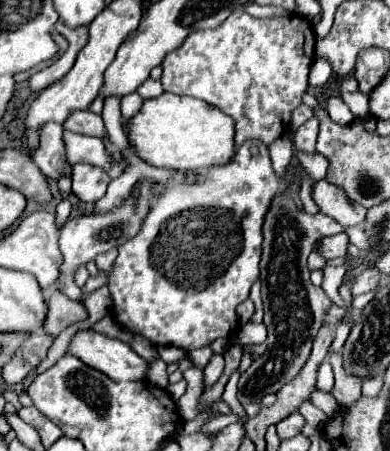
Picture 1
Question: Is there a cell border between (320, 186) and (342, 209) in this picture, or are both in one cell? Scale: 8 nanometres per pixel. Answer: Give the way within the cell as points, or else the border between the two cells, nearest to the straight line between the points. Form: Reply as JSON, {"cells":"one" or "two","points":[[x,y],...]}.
{"cells":"one","points":[[326,202]]}

